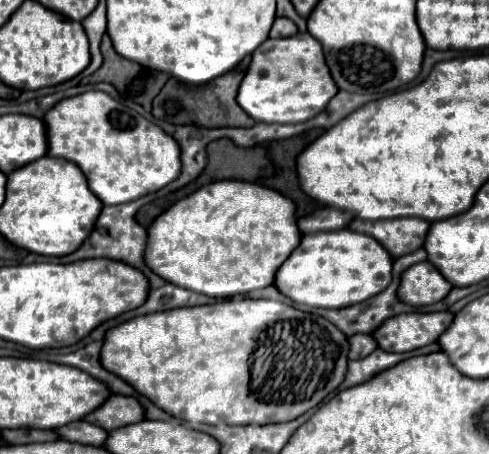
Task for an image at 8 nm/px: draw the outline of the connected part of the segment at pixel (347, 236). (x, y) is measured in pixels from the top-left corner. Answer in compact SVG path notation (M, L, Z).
M352 229L320 231L302 237L302 243L278 269L274 285L294 303L340 309L384 291L392 281L392 263L394 257L370 235Z

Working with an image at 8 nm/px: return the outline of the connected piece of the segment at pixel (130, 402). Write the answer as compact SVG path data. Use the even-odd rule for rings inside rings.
M112 395L112 399L108 399L102 407L92 411L84 419L88 423L114 431L114 429L120 429L132 423L140 423L146 417L144 417L144 407L140 405L138 399L124 397L124 395Z

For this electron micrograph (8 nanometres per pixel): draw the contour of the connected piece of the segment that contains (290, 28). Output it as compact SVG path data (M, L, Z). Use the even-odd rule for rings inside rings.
M276 17L274 19L274 25L270 29L270 37L272 39L278 39L278 37L292 37L296 35L296 25L288 19L288 17Z

